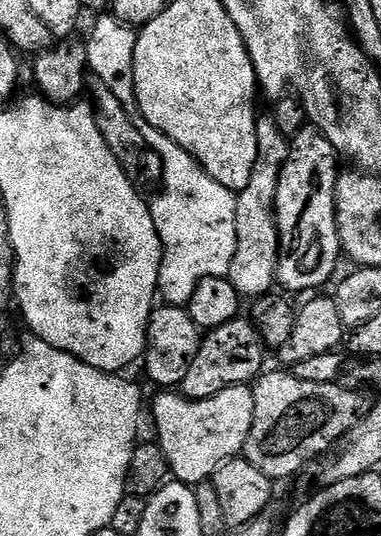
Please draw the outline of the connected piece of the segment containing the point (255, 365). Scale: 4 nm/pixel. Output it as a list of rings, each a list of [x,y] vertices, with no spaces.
[[[239,316],[219,328],[208,331],[202,337],[199,352],[195,352],[195,360],[191,360],[187,376],[183,376],[179,393],[182,398],[198,402],[211,396],[219,396],[219,392],[232,386],[252,383],[260,378],[266,369],[265,354],[267,355],[267,347],[257,327],[248,317]]]

